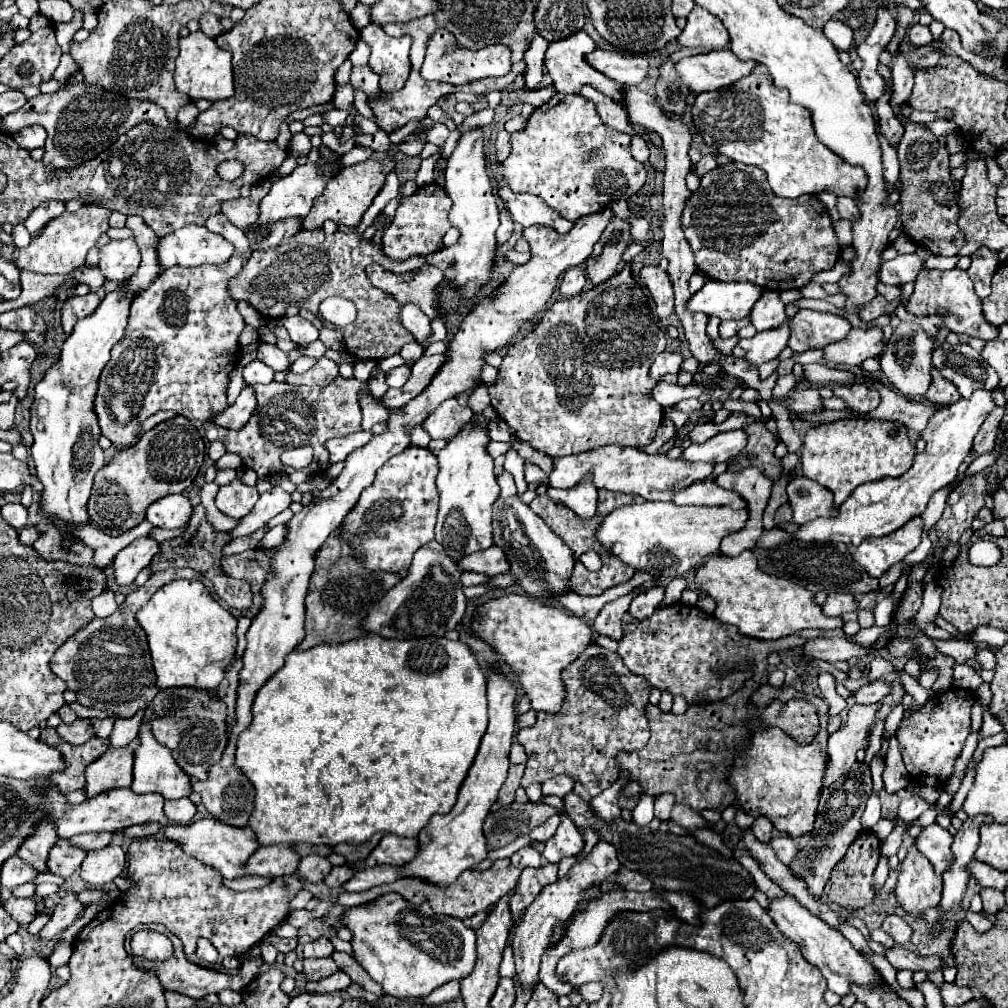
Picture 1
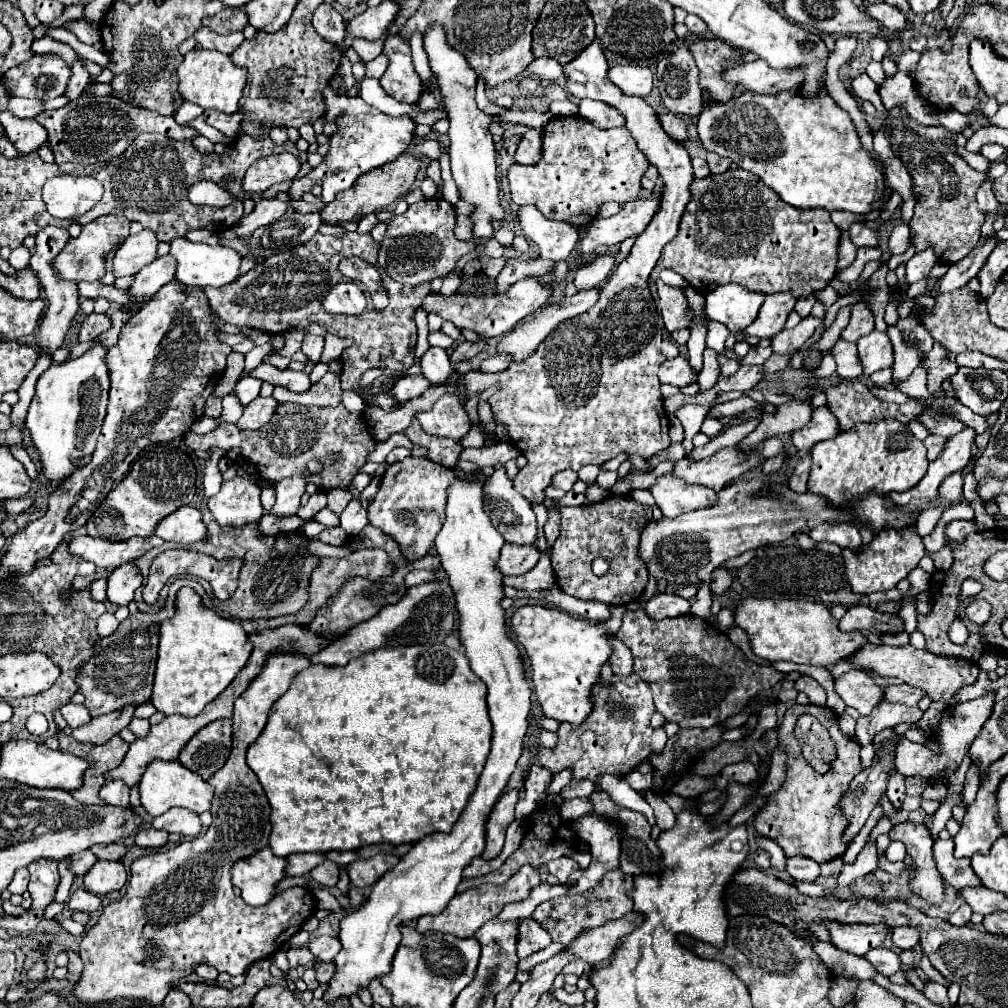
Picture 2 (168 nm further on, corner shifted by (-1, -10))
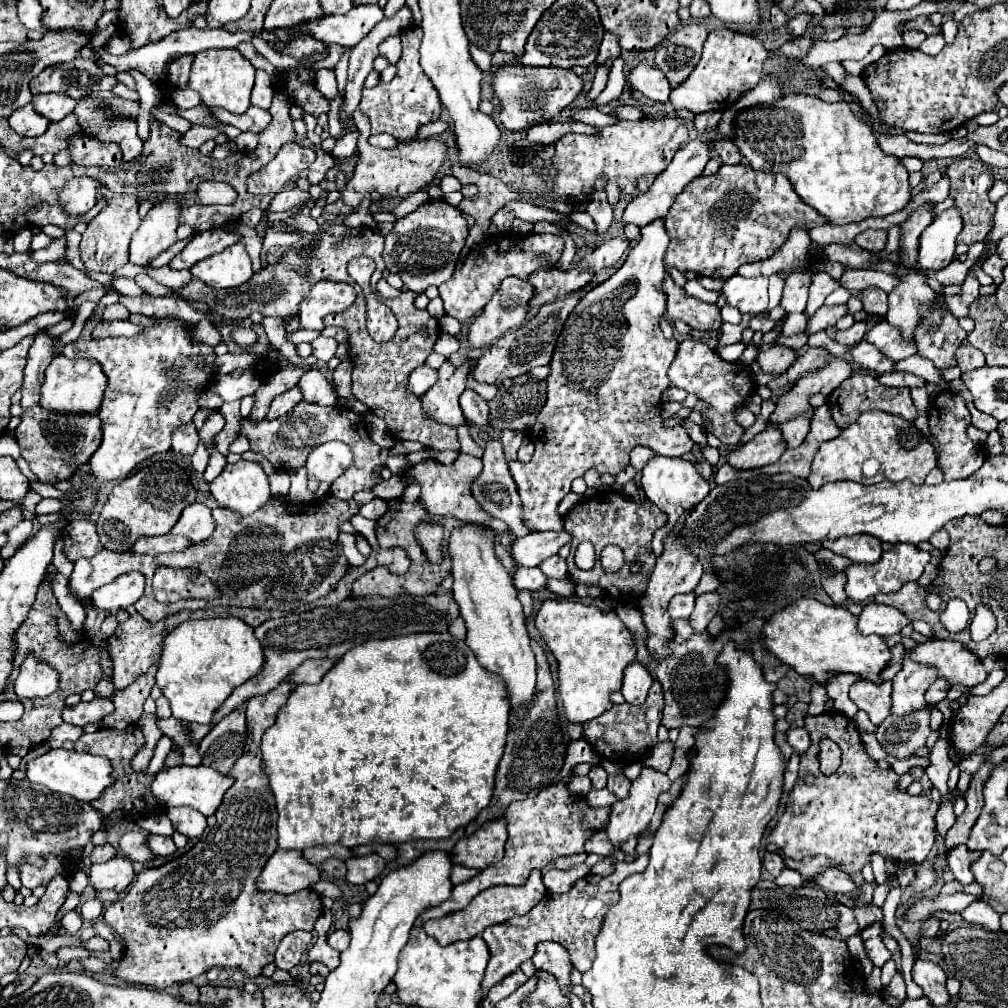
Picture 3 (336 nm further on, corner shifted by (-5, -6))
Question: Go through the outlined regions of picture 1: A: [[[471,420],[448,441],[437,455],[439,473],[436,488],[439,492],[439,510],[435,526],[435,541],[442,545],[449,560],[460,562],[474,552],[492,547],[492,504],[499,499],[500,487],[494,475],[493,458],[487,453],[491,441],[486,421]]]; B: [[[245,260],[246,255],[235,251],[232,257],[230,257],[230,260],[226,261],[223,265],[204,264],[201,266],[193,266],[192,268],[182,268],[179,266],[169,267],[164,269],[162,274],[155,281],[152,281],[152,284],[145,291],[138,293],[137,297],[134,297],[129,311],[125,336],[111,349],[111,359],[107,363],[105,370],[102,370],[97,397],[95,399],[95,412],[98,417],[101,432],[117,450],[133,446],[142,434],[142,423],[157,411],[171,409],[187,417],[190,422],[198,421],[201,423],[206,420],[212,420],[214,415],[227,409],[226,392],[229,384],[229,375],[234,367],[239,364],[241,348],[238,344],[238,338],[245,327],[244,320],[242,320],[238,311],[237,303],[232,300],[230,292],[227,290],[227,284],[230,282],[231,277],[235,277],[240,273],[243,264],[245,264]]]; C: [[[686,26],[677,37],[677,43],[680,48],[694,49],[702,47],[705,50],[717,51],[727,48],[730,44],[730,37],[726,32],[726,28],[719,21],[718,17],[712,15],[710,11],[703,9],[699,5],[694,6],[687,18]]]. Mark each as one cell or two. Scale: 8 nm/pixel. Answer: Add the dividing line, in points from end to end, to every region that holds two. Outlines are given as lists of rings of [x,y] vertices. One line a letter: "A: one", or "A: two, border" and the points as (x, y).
A: one
B: one
C: one

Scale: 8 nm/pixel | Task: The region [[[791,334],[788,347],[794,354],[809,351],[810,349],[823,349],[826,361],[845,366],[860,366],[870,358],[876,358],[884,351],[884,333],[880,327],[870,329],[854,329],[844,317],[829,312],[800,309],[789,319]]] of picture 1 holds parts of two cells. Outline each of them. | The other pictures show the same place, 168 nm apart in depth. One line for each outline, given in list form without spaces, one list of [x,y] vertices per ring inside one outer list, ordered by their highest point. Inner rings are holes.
[[[807,308],[797,311],[789,322],[791,334],[788,347],[794,354],[810,349],[823,349],[830,343],[844,339],[853,329],[844,317]]]
[[[880,327],[851,329],[848,335],[823,348],[826,361],[845,366],[860,366],[884,351],[884,333]]]

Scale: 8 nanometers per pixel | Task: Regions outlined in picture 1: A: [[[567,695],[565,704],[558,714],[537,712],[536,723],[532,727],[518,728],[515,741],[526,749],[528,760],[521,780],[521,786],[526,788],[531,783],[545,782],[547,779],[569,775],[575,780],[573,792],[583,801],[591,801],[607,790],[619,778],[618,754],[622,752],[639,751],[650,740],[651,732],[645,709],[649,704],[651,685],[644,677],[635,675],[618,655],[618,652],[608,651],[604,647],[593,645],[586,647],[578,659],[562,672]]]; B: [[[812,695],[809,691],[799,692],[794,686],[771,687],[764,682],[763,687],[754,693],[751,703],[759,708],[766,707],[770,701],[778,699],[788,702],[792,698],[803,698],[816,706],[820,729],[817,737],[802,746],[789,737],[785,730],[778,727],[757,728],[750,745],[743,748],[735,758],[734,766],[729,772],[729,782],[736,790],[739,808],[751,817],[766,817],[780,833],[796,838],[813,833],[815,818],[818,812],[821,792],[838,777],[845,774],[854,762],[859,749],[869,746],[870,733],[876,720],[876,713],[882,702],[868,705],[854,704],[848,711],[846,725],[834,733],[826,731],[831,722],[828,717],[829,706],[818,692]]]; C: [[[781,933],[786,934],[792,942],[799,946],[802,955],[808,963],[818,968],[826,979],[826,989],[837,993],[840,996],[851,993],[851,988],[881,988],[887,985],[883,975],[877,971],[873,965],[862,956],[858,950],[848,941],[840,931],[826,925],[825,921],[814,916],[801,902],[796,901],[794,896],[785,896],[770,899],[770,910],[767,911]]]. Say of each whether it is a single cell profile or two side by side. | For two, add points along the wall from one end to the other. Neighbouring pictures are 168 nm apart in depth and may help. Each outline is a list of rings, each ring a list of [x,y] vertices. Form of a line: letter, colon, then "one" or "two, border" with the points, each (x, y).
A: one
B: two, border (829, 734), (826, 741), (827, 762), (824, 773), (824, 786)
C: one

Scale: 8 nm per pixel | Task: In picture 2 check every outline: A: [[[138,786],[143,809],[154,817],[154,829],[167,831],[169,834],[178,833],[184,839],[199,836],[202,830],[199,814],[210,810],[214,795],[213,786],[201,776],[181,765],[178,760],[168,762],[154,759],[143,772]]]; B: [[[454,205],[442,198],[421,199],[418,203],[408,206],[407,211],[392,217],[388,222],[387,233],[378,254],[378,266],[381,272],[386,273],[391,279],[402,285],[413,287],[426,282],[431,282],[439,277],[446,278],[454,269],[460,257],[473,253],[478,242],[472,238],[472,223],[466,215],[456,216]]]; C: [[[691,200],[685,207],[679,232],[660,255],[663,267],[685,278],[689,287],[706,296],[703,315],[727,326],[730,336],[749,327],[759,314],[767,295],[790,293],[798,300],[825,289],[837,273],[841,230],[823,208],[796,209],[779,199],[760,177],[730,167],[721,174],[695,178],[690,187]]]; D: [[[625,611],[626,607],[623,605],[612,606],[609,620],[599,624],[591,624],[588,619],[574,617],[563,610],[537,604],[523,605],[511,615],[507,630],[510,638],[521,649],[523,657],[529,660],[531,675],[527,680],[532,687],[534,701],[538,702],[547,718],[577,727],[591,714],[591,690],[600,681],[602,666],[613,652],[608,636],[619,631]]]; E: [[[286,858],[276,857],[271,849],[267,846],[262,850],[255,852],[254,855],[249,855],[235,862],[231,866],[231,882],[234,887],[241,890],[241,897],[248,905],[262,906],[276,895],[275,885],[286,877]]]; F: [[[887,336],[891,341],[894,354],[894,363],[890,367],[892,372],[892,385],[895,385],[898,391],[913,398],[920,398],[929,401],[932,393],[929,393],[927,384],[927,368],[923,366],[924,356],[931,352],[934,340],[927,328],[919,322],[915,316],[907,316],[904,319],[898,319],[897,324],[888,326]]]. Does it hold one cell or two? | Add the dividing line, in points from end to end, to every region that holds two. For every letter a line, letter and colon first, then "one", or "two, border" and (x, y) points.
A: two, border (198, 814), (183, 806), (171, 806), (154, 818)
B: two, border (456, 216), (453, 228), (454, 236), (458, 240), (472, 239)
C: two, border (705, 295), (717, 286), (735, 282), (765, 296)
D: one
E: one
F: two, border (922, 365), (908, 376), (895, 385)

